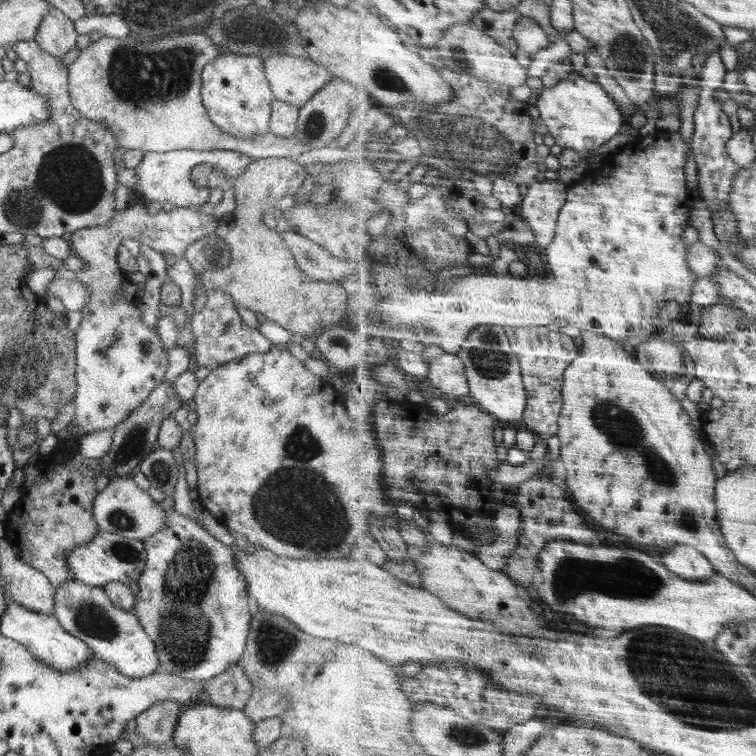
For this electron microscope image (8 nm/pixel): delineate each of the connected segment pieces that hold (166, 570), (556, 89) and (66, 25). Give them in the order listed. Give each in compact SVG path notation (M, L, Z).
M174 508L166 512L165 525L160 531L150 535L144 540L144 548L146 549L146 568L144 572L137 578L138 594L136 597L136 604L132 608L132 612L138 617L139 623L142 625L144 632L154 641L159 656L159 665L157 672L164 672L168 674L177 674L182 678L188 680L210 680L216 675L220 675L227 668L236 665L239 658L242 656L246 648L247 636L250 630L250 623L252 615L248 610L248 595L247 582L245 576L238 572L235 563L235 550L232 547L224 545L220 540L208 533L202 525L188 515L182 515L175 511Z
M576 72L556 86L545 87L536 106L556 143L578 152L602 148L628 127L624 112L604 86L597 80L590 81Z
M50 7L33 39L43 51L61 59L74 49L78 35L74 21L66 17L60 9Z

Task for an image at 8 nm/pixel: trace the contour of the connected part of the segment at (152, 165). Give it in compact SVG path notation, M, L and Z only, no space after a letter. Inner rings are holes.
M173 150L165 153L144 152L144 156L138 166L135 166L136 176L136 198L139 203L147 202L170 202L175 207L193 207L207 202L209 189L200 188L189 178L191 170L197 164L211 164L220 167L228 180L234 180L242 174L249 165L250 157L233 150Z

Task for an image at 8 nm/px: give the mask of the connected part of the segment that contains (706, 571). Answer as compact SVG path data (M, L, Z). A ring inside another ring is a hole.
M676 543L661 558L662 563L679 576L688 580L704 581L713 578L718 570L701 550L690 544Z

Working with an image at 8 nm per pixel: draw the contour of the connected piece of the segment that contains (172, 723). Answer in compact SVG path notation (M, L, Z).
M165 700L161 703L154 703L150 708L141 712L136 718L137 727L135 734L141 737L141 740L148 740L149 744L160 746L169 746L173 742L173 732L177 725L179 714L183 707L171 700Z

